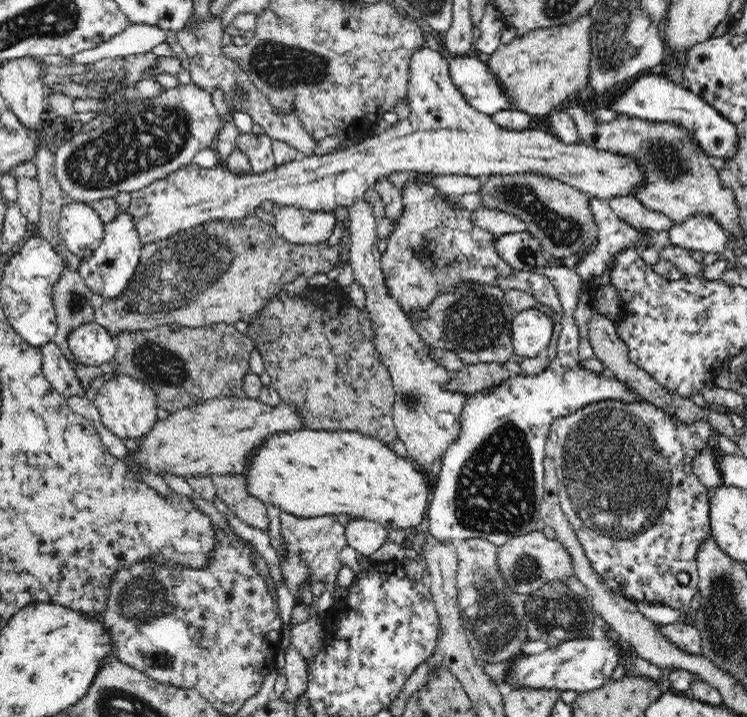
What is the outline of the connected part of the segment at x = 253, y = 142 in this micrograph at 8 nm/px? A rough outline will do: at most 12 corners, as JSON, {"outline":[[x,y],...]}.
{"outline":[[266,133],[238,135],[253,173],[276,166]]}

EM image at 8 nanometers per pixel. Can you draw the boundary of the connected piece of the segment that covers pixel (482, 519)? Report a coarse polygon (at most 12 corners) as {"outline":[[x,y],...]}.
{"outline":[[571,264],[564,329],[538,374],[472,394],[427,533],[504,548],[541,518],[554,420],[645,402],[580,363]]}

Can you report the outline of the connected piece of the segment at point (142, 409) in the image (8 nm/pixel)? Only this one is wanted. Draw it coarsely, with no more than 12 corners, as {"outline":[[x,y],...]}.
{"outline":[[122,372],[93,403],[104,426],[141,439],[157,421],[156,393]]}

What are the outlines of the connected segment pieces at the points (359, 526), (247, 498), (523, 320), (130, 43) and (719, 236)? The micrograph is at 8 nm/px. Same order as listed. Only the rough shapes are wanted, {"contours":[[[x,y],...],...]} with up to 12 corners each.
{"contours":[[[360,518],[347,525],[348,545],[361,559],[378,552],[393,534]],[[243,474],[211,476],[219,498],[244,525],[267,531],[267,505]],[[544,309],[516,312],[514,352],[543,356],[553,322]],[[130,24],[122,34],[70,56],[87,69],[104,58],[152,53],[171,30]],[[709,216],[668,230],[670,245],[722,254],[727,236]]]}

